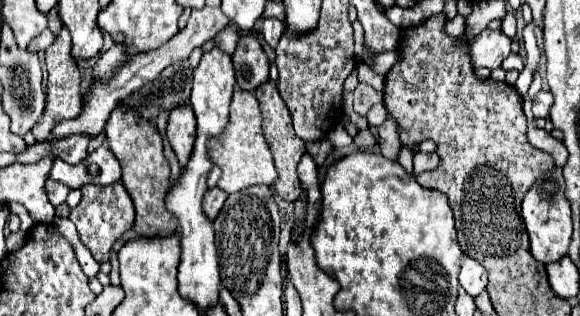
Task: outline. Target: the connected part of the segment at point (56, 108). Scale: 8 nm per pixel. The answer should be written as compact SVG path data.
M67 27L61 29L55 43L45 51L45 65L47 65L47 73L49 73L49 77L47 77L47 107L45 107L43 117L37 121L35 129L31 131L37 141L41 137L45 139L57 123L77 117L83 107L83 99L79 93L79 69L77 69L75 59L71 59L71 37L67 33Z

